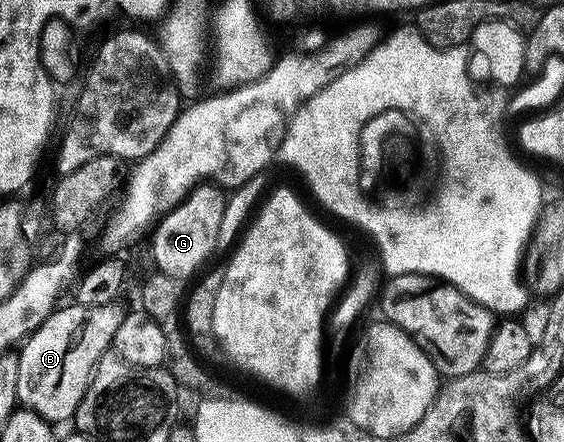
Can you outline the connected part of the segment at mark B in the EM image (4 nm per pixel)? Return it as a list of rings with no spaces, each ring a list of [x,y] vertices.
[[[119,302],[93,307],[71,306],[64,308],[61,306],[53,310],[47,321],[23,340],[24,348],[19,348],[18,351],[20,360],[18,361],[17,400],[25,408],[36,411],[53,425],[59,425],[63,419],[71,420],[75,416],[78,405],[90,385],[92,374],[96,371],[98,361],[103,355],[109,354],[114,333],[118,333],[118,325],[122,325],[126,314],[125,308],[120,308]]]

